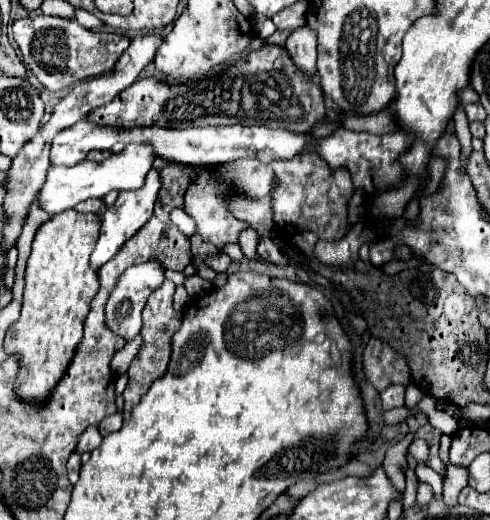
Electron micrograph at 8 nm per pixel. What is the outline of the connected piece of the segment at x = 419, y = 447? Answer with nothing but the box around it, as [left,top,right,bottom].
[409,439,429,463]

